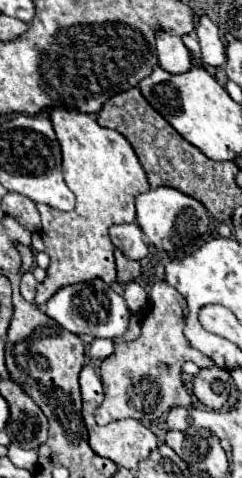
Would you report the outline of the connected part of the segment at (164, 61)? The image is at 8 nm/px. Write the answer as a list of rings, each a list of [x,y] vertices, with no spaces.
[[[164,30],[156,32],[156,54],[158,54],[158,64],[170,74],[182,74],[188,72],[192,66],[190,52],[180,40],[180,36],[168,34]]]

